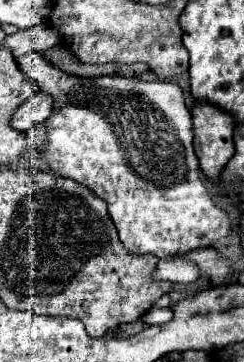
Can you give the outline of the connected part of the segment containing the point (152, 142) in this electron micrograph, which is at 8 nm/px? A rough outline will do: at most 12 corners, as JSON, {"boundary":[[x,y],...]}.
{"boundary":[[18,64],[54,96],[44,158],[130,252],[228,234],[176,84]]}

